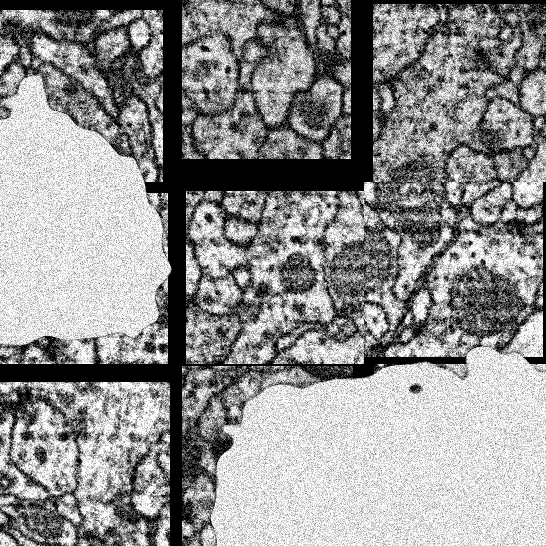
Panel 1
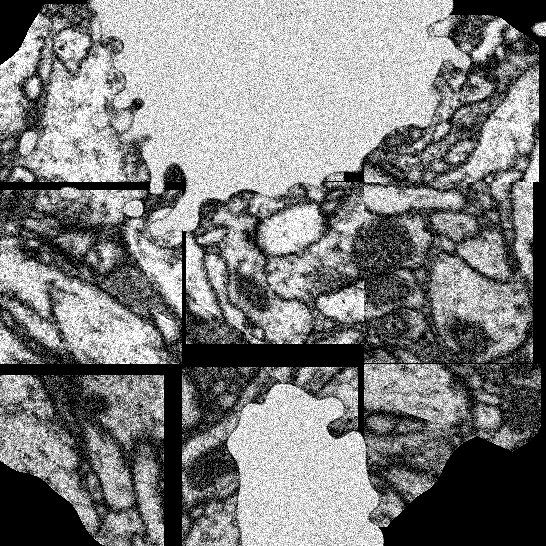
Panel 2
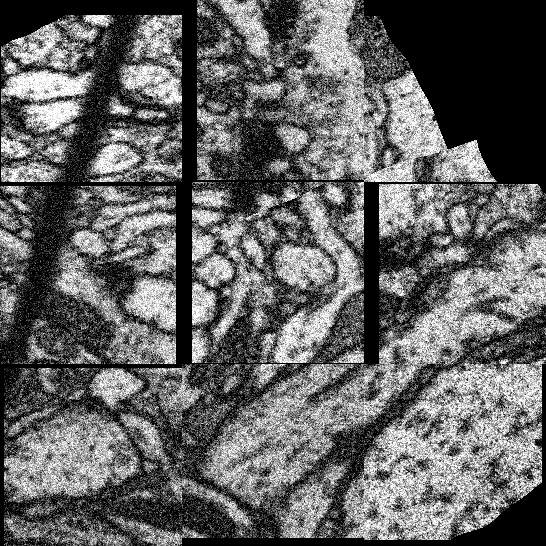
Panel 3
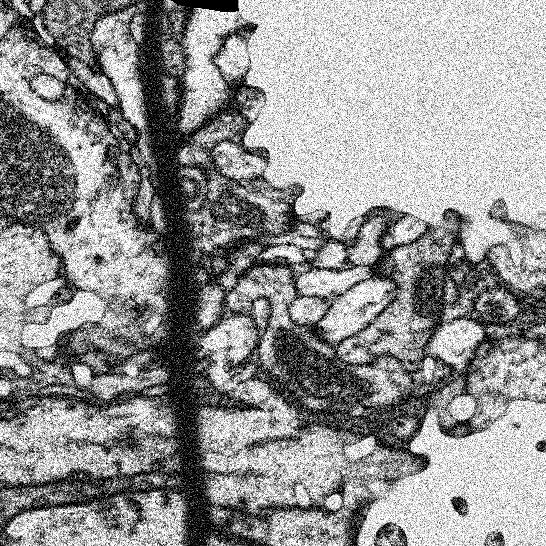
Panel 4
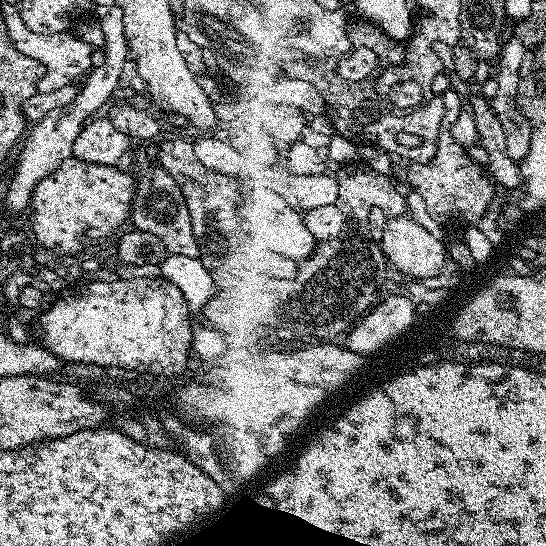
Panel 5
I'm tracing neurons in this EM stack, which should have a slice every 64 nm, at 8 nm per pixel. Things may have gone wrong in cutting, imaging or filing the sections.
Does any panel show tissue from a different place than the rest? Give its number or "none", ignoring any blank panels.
1

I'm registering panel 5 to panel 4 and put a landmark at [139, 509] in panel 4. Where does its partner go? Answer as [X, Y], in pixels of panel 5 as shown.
[496, 383]

